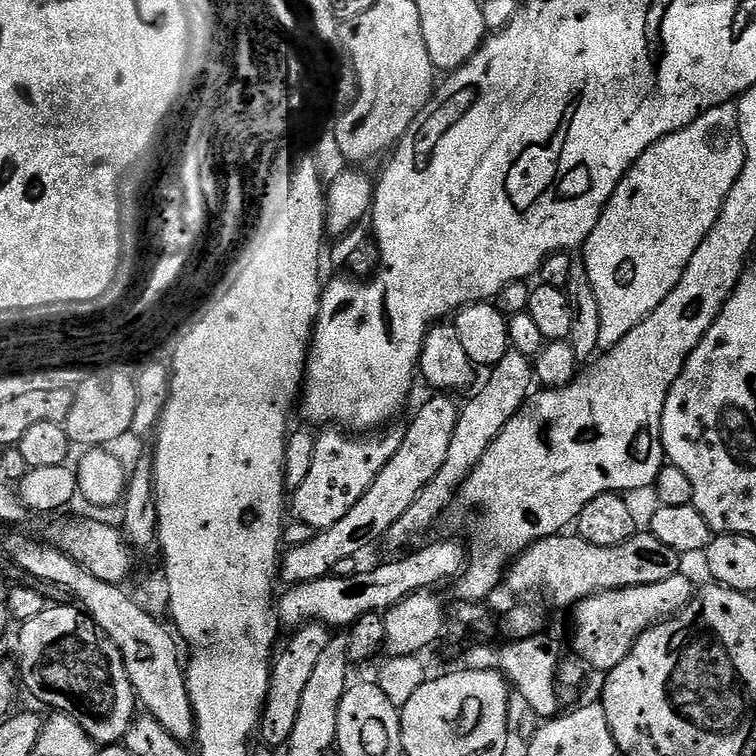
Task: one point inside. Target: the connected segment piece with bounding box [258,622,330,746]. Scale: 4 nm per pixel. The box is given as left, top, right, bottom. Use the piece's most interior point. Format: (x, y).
(292, 667)

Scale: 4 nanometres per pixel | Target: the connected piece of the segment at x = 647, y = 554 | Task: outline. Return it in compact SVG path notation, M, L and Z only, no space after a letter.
M640 530L636 535L631 536L622 546L594 546L590 542L583 540L579 534L561 534L559 536L547 536L545 540L537 540L531 544L527 550L521 552L519 556L511 561L506 572L506 588L512 592L517 592L517 597L524 598L527 592L537 592L541 601L547 602L553 609L571 609L580 600L588 596L593 596L596 592L606 590L618 590L619 588L629 588L630 586L650 586L664 581L665 578L674 578L681 575L680 568L681 553L670 550L670 546L658 542L651 531Z

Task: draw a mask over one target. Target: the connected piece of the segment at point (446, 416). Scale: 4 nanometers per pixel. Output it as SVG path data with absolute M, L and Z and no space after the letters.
M436 394L433 397L433 400L426 401L417 410L416 417L406 424L402 446L398 446L398 454L394 454L394 458L390 458L390 462L386 462L386 466L380 471L378 478L374 478L370 490L366 490L366 494L362 494L362 498L358 498L358 506L354 506L354 510L350 510L350 514L346 514L346 518L334 522L334 526L319 529L312 535L310 542L302 542L302 546L291 546L283 553L278 576L283 583L285 580L285 585L295 586L322 580L324 577L332 575L334 566L338 566L338 562L342 562L342 558L359 557L360 552L366 551L371 544L379 545L383 541L384 535L390 530L390 526L394 526L394 522L398 522L398 518L402 518L402 514L406 514L406 510L410 510L410 502L414 502L414 498L418 498L418 494L422 494L422 490L434 478L434 474L438 474L438 470L442 470L442 462L446 462L446 454L450 450L450 438L454 438L454 426L460 421L460 408L452 401L455 399L451 395Z

